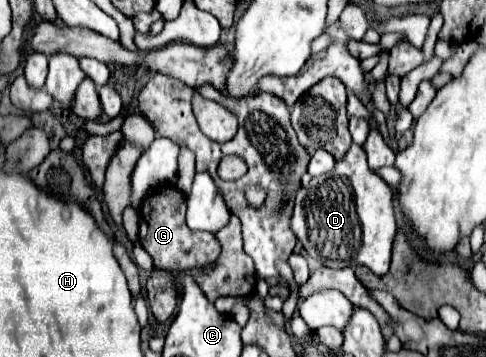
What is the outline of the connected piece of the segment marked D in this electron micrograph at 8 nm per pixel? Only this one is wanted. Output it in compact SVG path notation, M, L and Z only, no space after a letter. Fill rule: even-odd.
M351 144L347 154L337 160L329 174L311 178L309 186L301 186L295 198L291 230L303 244L305 252L323 266L367 266L373 274L383 276L389 270L391 244L397 232L393 190L367 166L365 150Z

